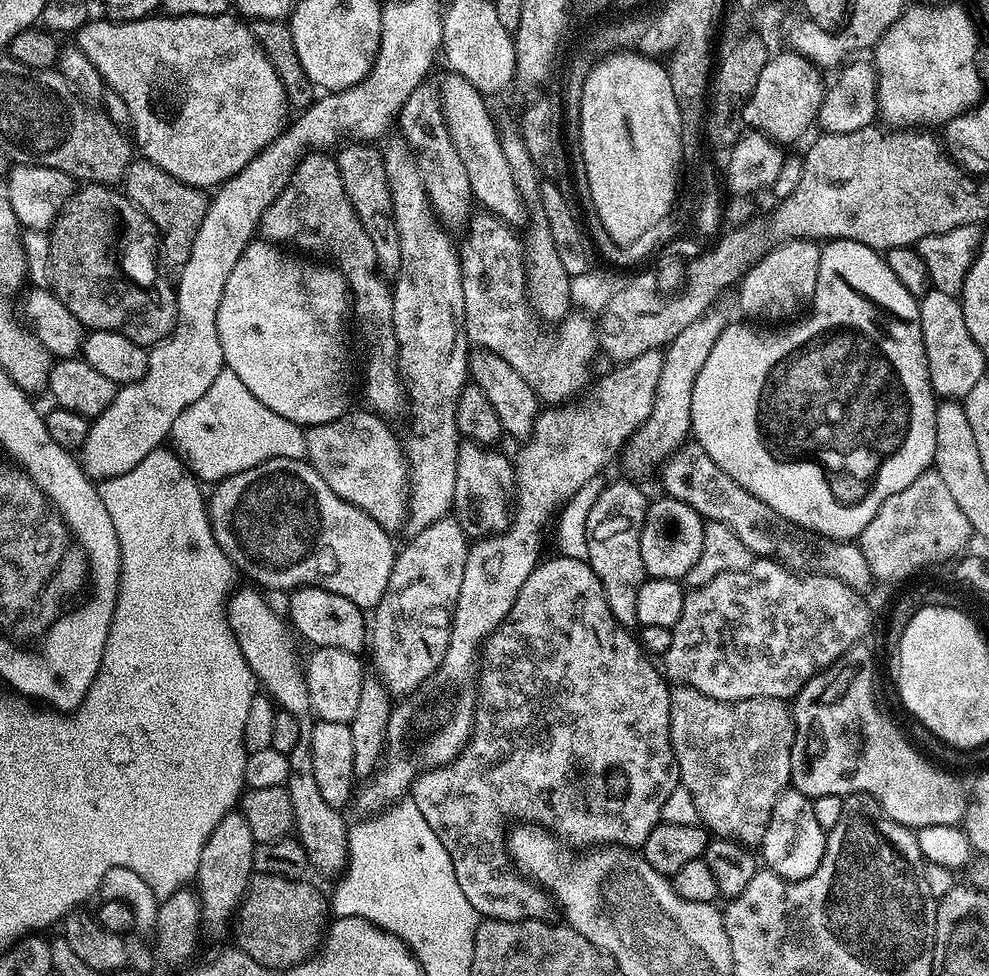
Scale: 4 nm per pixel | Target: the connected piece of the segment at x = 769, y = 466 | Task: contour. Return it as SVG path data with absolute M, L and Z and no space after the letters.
M829 240L820 250L818 286L814 290L810 311L796 323L781 327L784 328L781 332L759 332L756 329L759 327L747 323L729 323L725 327L718 342L714 342L714 350L710 350L710 358L706 358L706 366L702 366L702 374L698 374L694 382L691 435L695 443L700 444L710 458L714 458L716 464L738 482L738 486L754 494L754 498L766 502L770 510L782 514L799 528L808 528L832 540L852 542L860 537L886 498L905 490L910 482L933 467L938 397L932 390L926 346L922 342L920 305L917 297L912 296L902 282L898 282L894 270L890 270L887 259L881 253L875 252L870 246L862 246L862 242Z

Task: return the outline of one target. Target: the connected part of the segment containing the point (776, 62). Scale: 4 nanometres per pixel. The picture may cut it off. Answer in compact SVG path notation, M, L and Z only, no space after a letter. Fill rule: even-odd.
M795 50L787 51L781 56L773 55L762 66L762 74L758 74L758 82L742 109L743 123L748 123L749 129L771 136L777 142L796 140L811 124L817 123L826 91L825 81L820 81L821 69L807 56Z

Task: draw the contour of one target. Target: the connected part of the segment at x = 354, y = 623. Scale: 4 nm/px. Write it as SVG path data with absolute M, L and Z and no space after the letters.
M315 586L295 589L288 598L287 619L291 627L295 631L297 628L312 646L346 650L357 654L363 653L363 648L365 651L370 640L370 624L366 619L365 609L350 602L350 598L342 598L342 594L327 592L326 589Z

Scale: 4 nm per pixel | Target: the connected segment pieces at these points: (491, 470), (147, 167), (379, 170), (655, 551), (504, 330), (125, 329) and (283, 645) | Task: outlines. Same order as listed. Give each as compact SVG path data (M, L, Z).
M464 442L456 453L456 477L452 508L454 518L469 538L494 536L508 529L510 505L514 500L514 464L492 446Z
M143 158L133 159L129 164L124 172L122 188L128 199L147 214L150 222L154 222L156 231L160 235L158 252L163 263L165 260L173 270L183 268L186 262L184 256L190 258L191 248L188 244L194 246L192 232L198 234L199 228L196 224L202 226L202 218L208 209L209 197L201 189L183 184L170 174L166 174L166 170Z
M352 142L341 147L335 153L334 159L340 171L342 186L346 190L346 198L350 198L354 214L358 214L358 222L362 222L362 230L366 230L366 235L374 246L376 266L380 275L385 278L395 277L400 271L402 246L398 246L398 226L392 213L384 152L368 142Z
M653 499L648 505L641 530L642 562L649 577L683 581L690 566L698 562L698 554L702 554L702 534L706 521L686 502L663 499Z
M491 214L473 215L466 225L468 233L464 236L464 246L461 245L458 255L460 258L460 273L462 274L462 294L464 295L464 323L462 331L469 341L477 348L485 348L498 358L506 358L526 382L536 392L539 399L550 406L565 403L581 391L580 387L588 380L588 363L592 354L598 350L598 332L587 315L572 314L559 325L556 337L552 341L536 340L532 333L533 315L530 313L528 292L524 289L524 250L522 240L516 236L505 221Z
M85 183L81 188L73 191L50 229L51 291L85 329L120 332L135 344L159 344L171 336L176 324L173 285L164 281L159 267L150 282L138 282L124 266L124 250L120 256L106 254L108 234L114 230L114 206L126 203L122 202L125 193L107 184Z
M248 588L242 589L241 592L236 590L231 593L227 606L228 625L232 627L232 633L250 666L250 670L256 675L259 687L283 711L294 714L294 718L298 718L302 722L307 721L307 716L313 715L312 703L308 693L308 683L304 681L303 669L301 665L299 668L292 644L288 641L289 625L281 613L280 617L264 601L265 593L263 591Z

